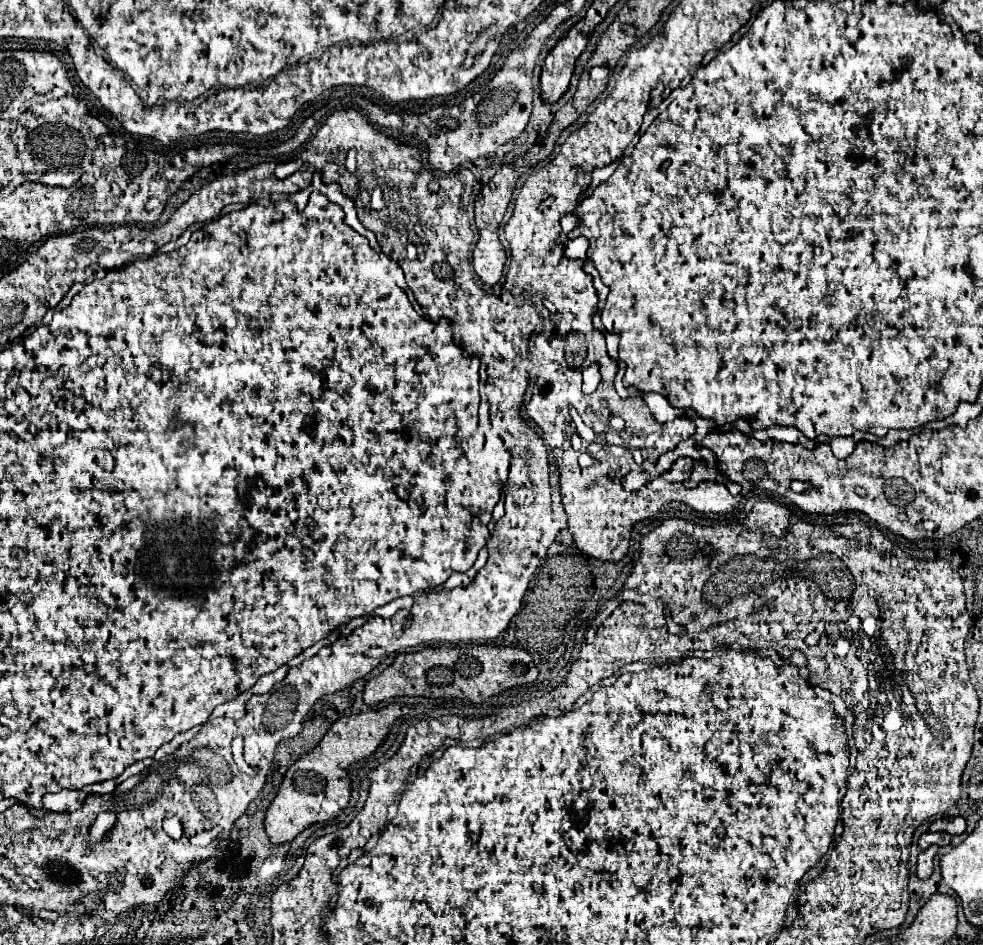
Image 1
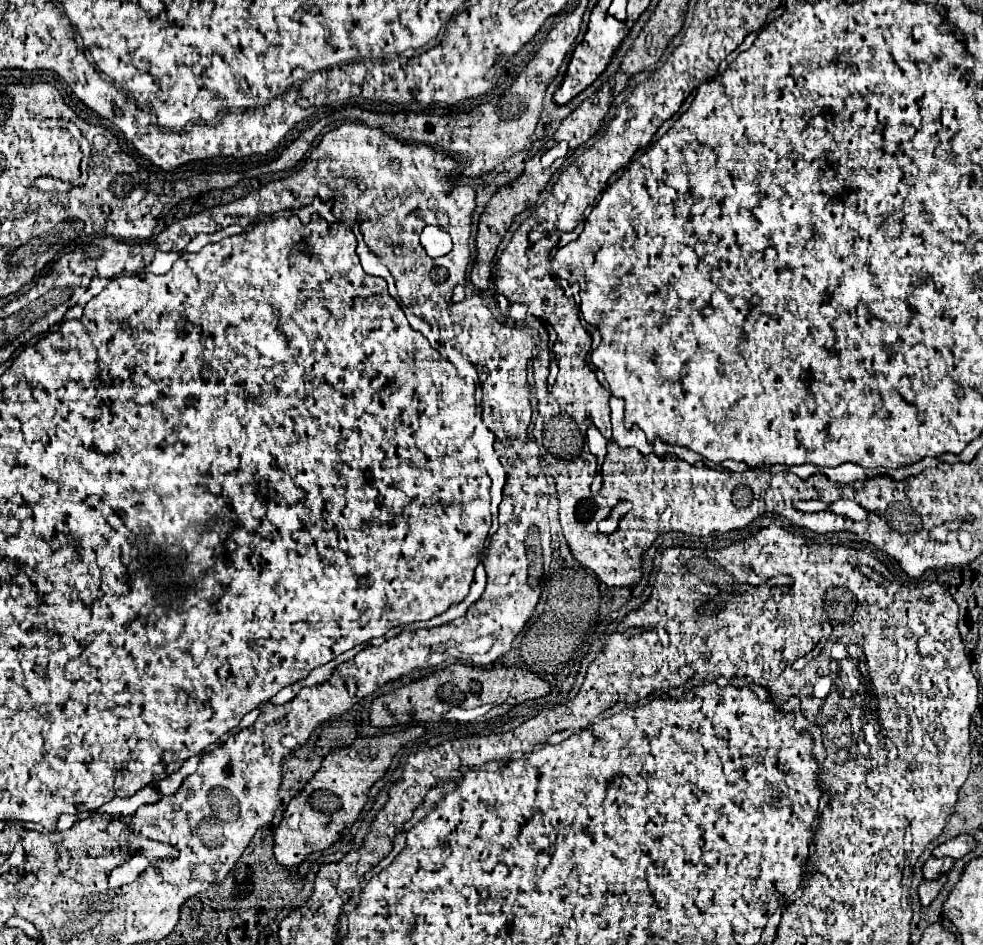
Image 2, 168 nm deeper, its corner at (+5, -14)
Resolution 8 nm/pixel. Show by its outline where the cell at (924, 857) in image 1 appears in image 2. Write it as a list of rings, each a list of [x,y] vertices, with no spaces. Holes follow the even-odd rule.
[[[939,875],[937,879],[923,879],[919,883],[919,889],[917,891],[919,891],[919,901],[921,901],[923,907],[927,907],[937,897],[937,893],[945,885],[945,881],[947,881],[947,877],[945,875]]]

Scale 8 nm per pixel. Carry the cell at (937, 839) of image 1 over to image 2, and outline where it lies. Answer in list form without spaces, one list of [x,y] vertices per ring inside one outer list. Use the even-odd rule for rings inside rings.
[[[929,857],[927,861],[925,861],[925,865],[923,865],[923,875],[929,879],[933,879],[933,877],[937,877],[939,873],[947,873],[949,869],[953,867],[953,859],[951,857],[941,857],[941,859],[937,859],[937,857]]]

